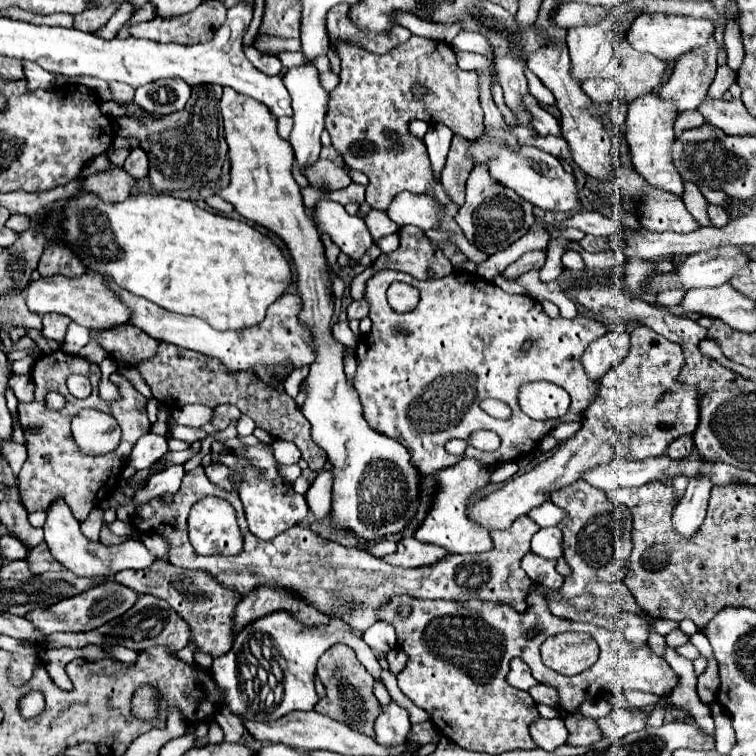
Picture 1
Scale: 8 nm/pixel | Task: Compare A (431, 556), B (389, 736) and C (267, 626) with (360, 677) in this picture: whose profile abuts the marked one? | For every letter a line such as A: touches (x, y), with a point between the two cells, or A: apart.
A: apart
B: touches (374, 721)
C: touches (355, 655)

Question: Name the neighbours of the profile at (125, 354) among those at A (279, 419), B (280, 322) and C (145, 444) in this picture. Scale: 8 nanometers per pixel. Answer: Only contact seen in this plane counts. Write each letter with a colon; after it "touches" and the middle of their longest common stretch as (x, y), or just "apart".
A: touches (147, 358)
B: touches (144, 332)
C: apart

